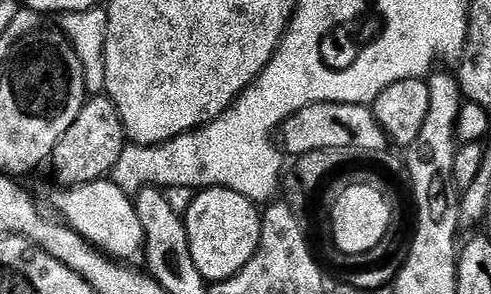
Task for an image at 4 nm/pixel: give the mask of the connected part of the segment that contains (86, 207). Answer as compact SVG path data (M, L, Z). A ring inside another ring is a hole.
M110 179L91 181L85 185L74 185L63 190L64 194L56 201L55 212L70 226L78 235L86 238L91 245L95 245L101 253L107 253L113 261L121 263L139 262L144 255L144 232L142 223L138 223L138 211L133 198L121 191Z

